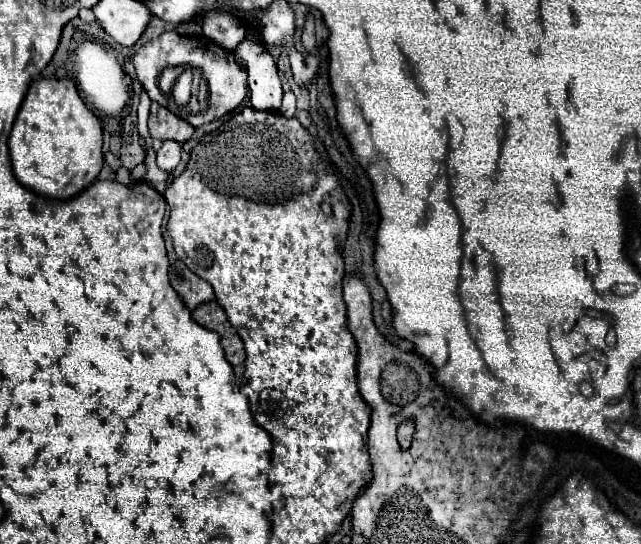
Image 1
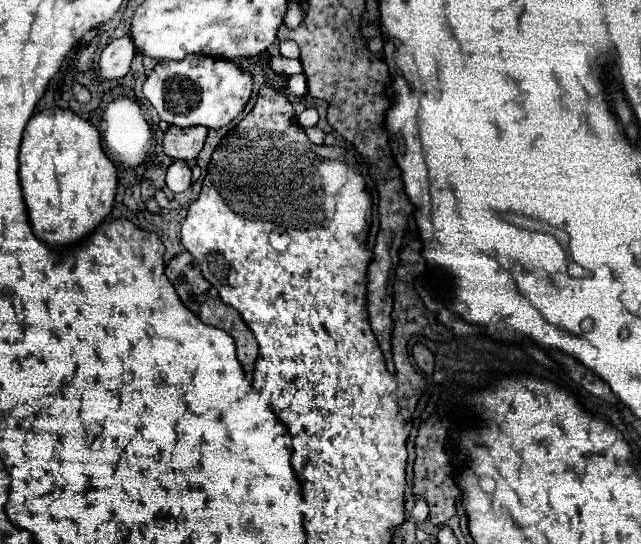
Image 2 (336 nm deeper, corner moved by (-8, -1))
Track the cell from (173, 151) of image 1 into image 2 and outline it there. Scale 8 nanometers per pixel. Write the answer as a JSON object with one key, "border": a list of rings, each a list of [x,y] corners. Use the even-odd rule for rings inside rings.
{"border":[[[181,160],[173,162],[167,170],[165,182],[167,182],[167,188],[171,192],[175,192],[175,194],[185,192],[191,186],[191,168],[189,168],[189,164],[181,162]]]}

